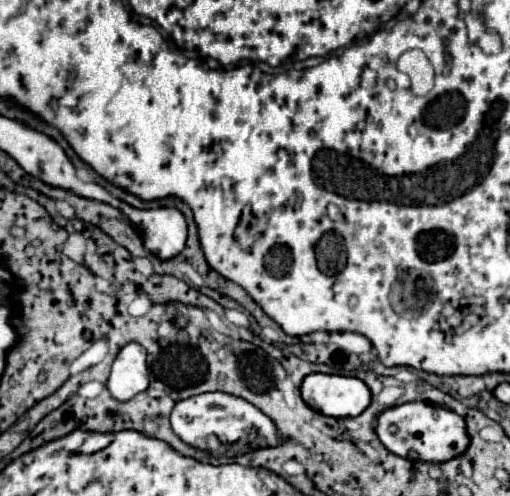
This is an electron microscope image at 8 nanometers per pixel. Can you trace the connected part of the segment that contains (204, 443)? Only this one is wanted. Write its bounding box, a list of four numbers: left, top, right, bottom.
[170,391,280,457]

